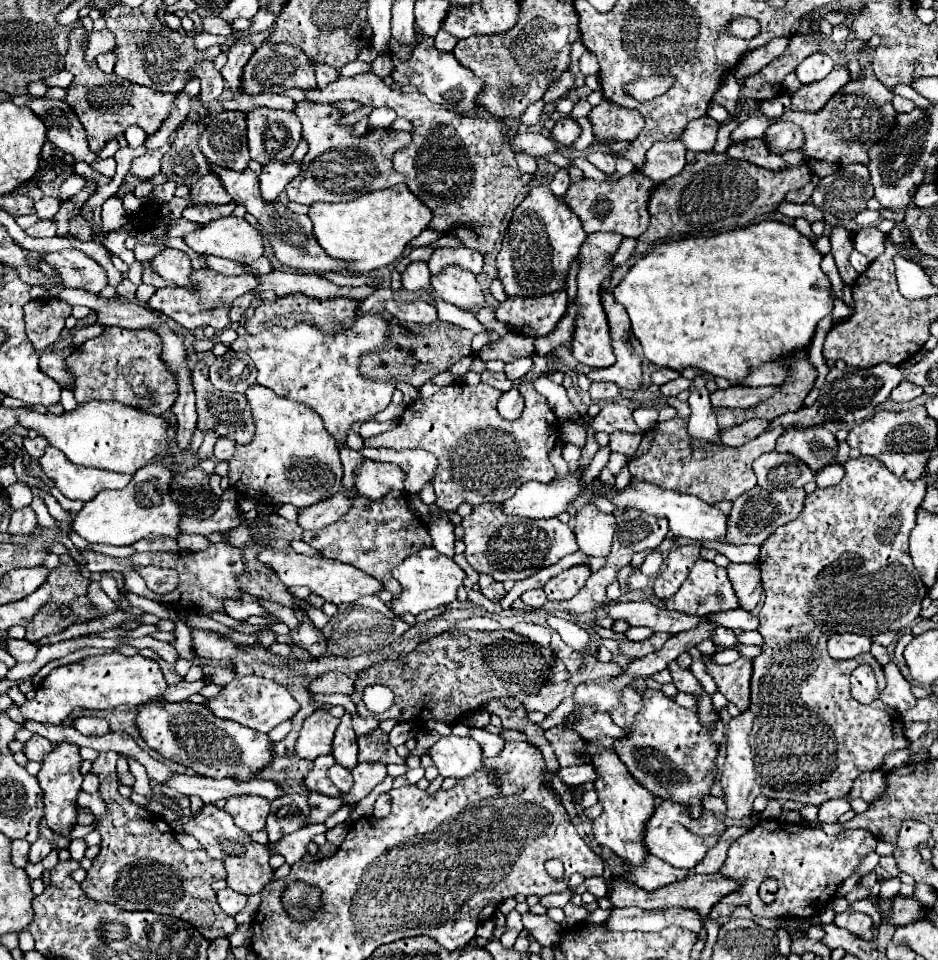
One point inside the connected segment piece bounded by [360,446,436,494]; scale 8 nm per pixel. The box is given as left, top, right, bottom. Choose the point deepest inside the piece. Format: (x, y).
(419, 465)

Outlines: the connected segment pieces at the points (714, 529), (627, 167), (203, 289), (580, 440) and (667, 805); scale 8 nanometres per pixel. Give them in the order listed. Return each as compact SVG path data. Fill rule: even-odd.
M630 482L628 488L624 488L622 492L614 492L614 488L604 486L604 494L616 504L616 508L638 508L642 512L648 512L652 516L664 516L670 522L670 530L674 536L682 536L682 538L690 538L696 542L718 542L726 538L726 516L706 504L704 500L690 496L690 494L678 494L672 490L662 490L658 486L646 484L646 482Z
M612 152L611 155L616 161L616 170L615 170L616 177L622 178L634 171L634 166L632 162L617 156L615 152Z
M202 268L202 270L192 270L192 282L198 288L198 292L174 286L174 288L160 288L152 294L152 298L148 300L148 308L162 312L166 316L170 316L172 320L176 320L180 326L194 330L194 328L202 328L202 326L214 326L216 330L230 326L228 320L228 308L232 304L234 298L242 296L244 292L252 292L256 288L256 276L252 274L242 274L242 276L222 276L218 272L214 272L212 268Z
M564 422L564 424L560 424L560 440L582 448L584 442L586 442L586 430L580 424Z
M671 801L658 802L652 818L648 820L648 826L646 826L646 836L644 836L644 842L646 842L646 848L650 854L662 858L664 862L672 864L674 868L683 868L686 870L692 870L702 858L704 854L716 844L716 840L720 838L720 834L714 834L714 836L700 836L700 834L694 834L690 832L686 826L682 826L676 818L678 814L682 814L682 810L688 810L688 807L682 806L682 804L674 803Z

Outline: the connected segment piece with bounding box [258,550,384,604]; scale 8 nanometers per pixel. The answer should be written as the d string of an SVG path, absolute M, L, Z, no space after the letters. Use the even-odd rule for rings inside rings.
M264 550L258 554L260 562L264 562L266 566L270 566L278 578L282 580L282 584L286 584L288 588L292 586L308 586L314 594L322 596L326 602L332 604L342 604L342 602L352 602L358 600L360 596L372 596L372 594L380 594L384 590L384 586L368 576L366 572L360 572L358 568L352 568L350 564L344 562L336 562L330 558L318 558L318 556L304 556L304 554L296 554L294 550Z

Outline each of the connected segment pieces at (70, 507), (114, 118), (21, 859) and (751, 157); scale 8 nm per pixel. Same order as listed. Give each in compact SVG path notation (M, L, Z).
M56 487L49 488L50 493L60 502L62 508L72 514L77 514L83 507L82 501L73 501L66 498Z
M78 26L68 36L66 70L74 74L74 82L66 88L64 102L80 118L92 152L100 152L108 140L112 140L116 134L124 132L132 124L144 128L146 134L154 134L160 128L162 120L168 116L168 106L174 100L174 94L160 94L152 88L128 84L126 80L120 80L116 74L106 74L96 64L88 64L84 54L86 54L86 28Z
M12 840L10 842L10 854L12 854L12 864L18 868L24 868L28 862L28 850L30 844L26 840Z
M760 138L730 144L728 150L726 150L726 154L732 156L732 158L740 158L740 160L758 164L758 166L762 166L762 168L770 168L770 170L786 168L786 162L784 162L778 154L768 152L764 140L760 140Z

